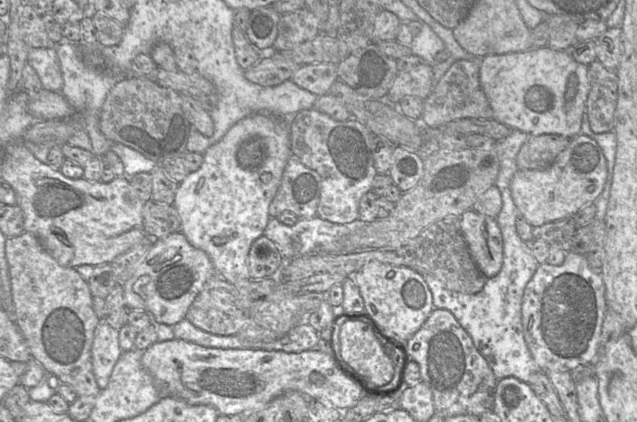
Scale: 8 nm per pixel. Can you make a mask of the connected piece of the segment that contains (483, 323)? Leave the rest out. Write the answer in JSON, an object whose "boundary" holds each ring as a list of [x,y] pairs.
{"boundary":[[[512,129],[510,134],[497,142],[496,153],[500,169],[495,186],[501,192],[502,209],[496,222],[503,237],[503,264],[500,272],[487,279],[484,288],[477,294],[463,294],[448,290],[431,274],[422,274],[433,296],[433,306],[450,311],[471,337],[474,346],[488,362],[497,380],[514,377],[528,383],[532,374],[540,369],[527,347],[522,326],[522,298],[524,290],[540,266],[533,257],[530,243],[521,240],[516,230],[520,216],[511,193],[511,181],[517,172],[517,155],[529,138],[529,134]]]}

